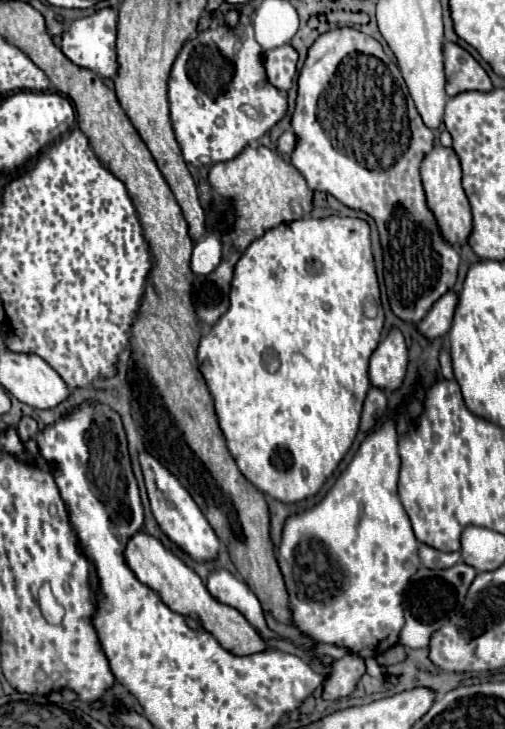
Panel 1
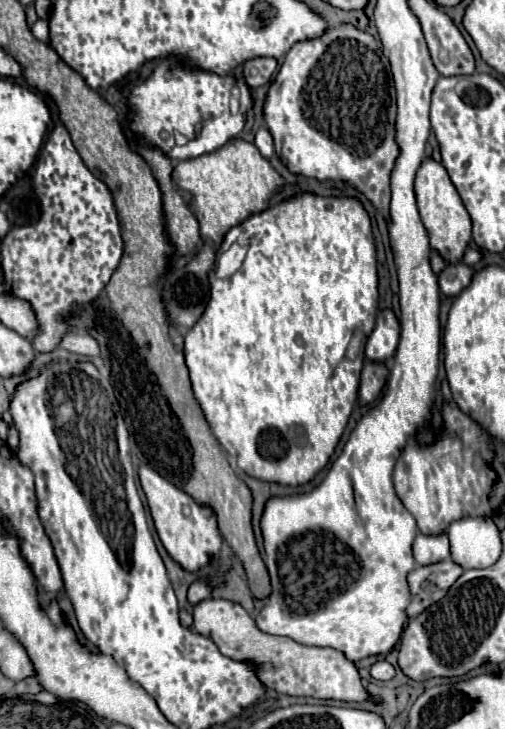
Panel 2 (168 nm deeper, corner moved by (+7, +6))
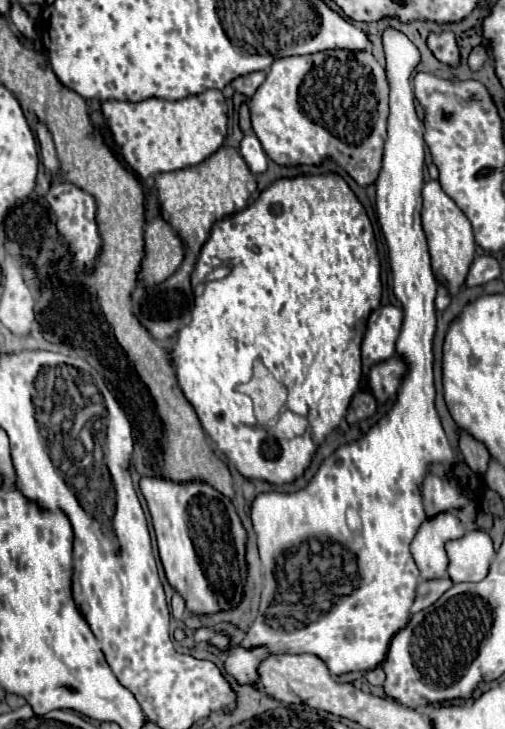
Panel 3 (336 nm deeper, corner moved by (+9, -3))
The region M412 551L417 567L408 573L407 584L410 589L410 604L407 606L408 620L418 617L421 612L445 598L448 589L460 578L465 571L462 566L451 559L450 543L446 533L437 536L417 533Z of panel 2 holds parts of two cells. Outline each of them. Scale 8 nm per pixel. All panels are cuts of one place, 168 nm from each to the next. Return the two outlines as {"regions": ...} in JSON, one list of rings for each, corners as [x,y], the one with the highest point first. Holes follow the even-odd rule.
{"regions":[[[[417,533],[412,551],[415,563],[420,566],[429,566],[435,562],[451,559],[450,543],[446,533],[437,536]]],[[[452,559],[435,562],[429,566],[417,565],[408,573],[410,604],[407,606],[408,620],[418,617],[421,612],[445,598],[448,589],[465,571]]]]}

